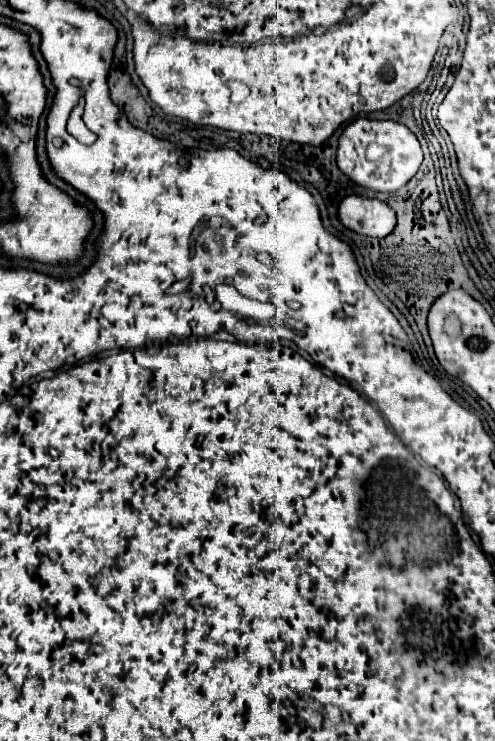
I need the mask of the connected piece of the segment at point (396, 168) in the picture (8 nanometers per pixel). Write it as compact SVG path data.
M353 120L339 138L337 166L355 184L371 188L375 192L395 192L403 188L419 170L423 162L423 150L417 136L399 122L393 120Z

